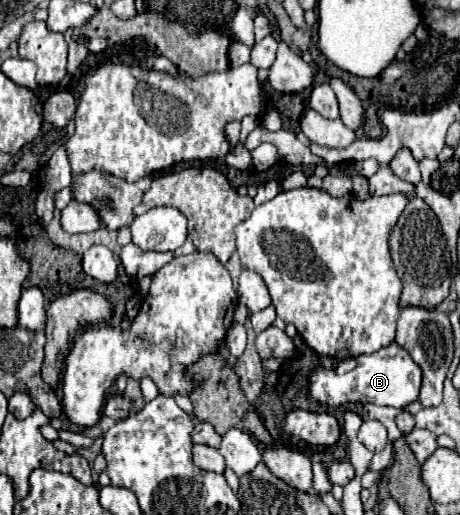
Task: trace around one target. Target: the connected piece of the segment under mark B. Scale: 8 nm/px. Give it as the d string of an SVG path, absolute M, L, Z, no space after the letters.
M390 343L388 347L372 353L372 355L360 355L358 359L352 359L352 363L342 361L336 369L322 369L316 367L306 385L306 395L312 401L318 401L322 405L338 407L342 403L374 403L374 405L390 405L404 409L412 401L418 399L422 383L422 371L412 361L408 351L404 351L400 345Z

